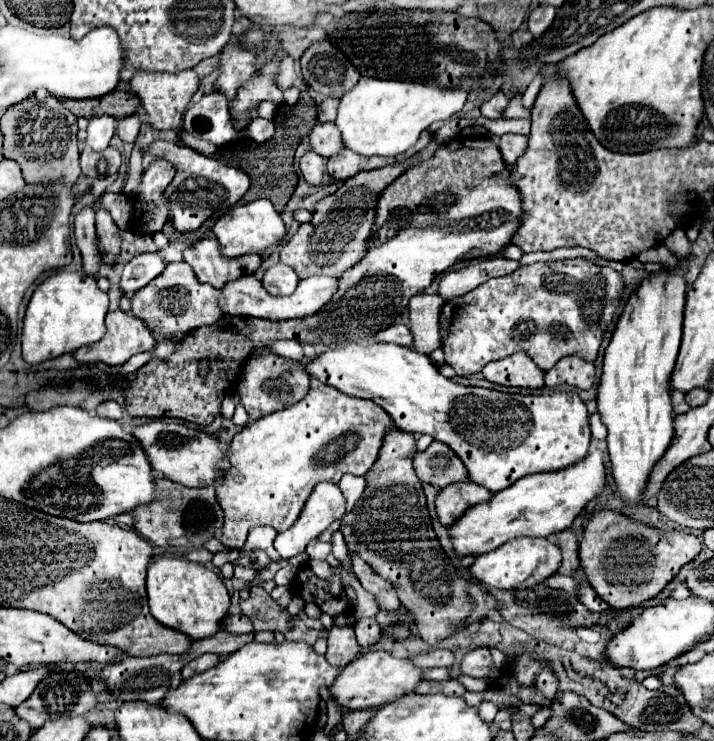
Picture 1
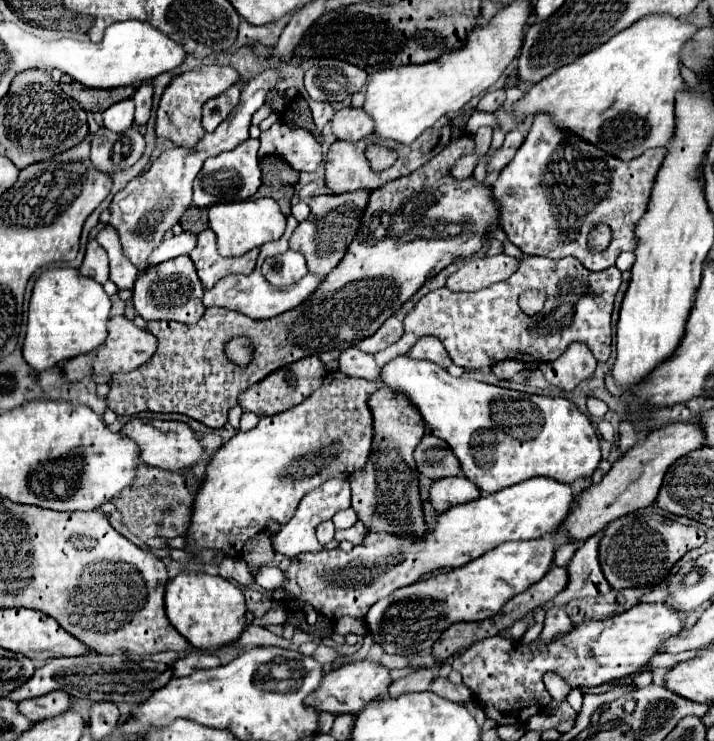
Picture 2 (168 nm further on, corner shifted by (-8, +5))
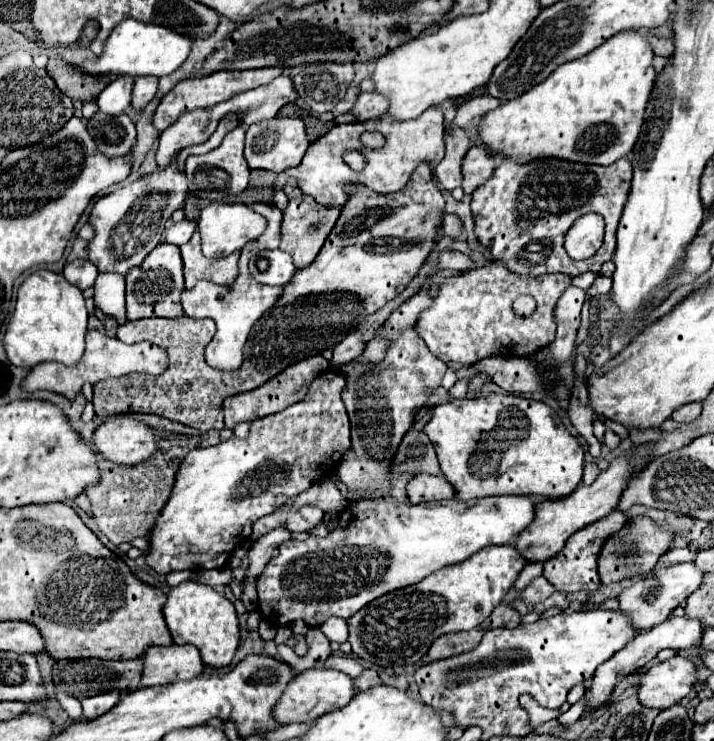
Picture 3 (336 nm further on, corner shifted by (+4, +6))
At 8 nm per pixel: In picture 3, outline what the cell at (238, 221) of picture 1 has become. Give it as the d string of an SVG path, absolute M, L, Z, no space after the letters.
M210 204L200 210L198 218L198 232L202 236L202 252L208 258L218 258L218 256L228 256L236 250L242 250L242 246L250 240L256 240L264 230L268 222L262 214L254 212L246 204Z

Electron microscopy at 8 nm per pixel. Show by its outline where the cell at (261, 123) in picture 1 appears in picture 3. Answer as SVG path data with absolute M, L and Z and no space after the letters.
M276 116L276 118L266 119L264 122L252 124L246 130L244 158L246 158L250 168L264 168L264 170L272 170L272 172L284 172L284 170L294 168L294 166L300 164L308 146L310 146L310 142L308 142L308 136L306 136L304 122L300 118L278 118Z

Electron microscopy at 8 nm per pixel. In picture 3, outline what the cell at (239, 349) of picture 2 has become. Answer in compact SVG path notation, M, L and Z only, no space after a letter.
M252 204L250 208L254 208L256 212L260 212L268 220L268 228L264 230L264 234L260 238L248 242L248 246L242 248L240 274L238 274L236 282L230 284L230 286L220 286L220 284L212 284L212 282L202 280L194 288L184 290L184 294L182 294L182 306L184 306L184 312L188 316L192 316L192 318L212 318L216 322L216 336L204 350L208 366L218 368L218 370L230 370L230 372L238 370L242 366L242 362L244 362L244 352L242 350L246 346L248 334L250 334L252 326L256 324L256 320L262 314L266 314L284 292L284 286L258 284L256 280L252 280L248 270L249 260L258 250L273 250L279 247L282 211L278 210L276 206L272 206L272 204L270 206L268 204Z

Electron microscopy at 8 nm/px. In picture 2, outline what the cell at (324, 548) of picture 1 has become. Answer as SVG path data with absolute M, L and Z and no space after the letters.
M324 521L324 523L320 523L318 527L316 527L316 537L318 537L318 541L322 543L322 545L326 545L326 543L330 543L332 539L334 539L334 523L332 521Z

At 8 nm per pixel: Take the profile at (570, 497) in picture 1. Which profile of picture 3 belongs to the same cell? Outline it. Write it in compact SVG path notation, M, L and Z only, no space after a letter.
M524 494L524 496L486 496L486 498L476 498L476 500L440 500L440 502L424 502L424 504L388 504L384 500L360 500L356 504L350 504L342 514L340 514L340 520L338 520L338 528L328 534L326 538L318 538L318 536L310 536L308 540L304 542L298 542L298 540L288 540L284 542L284 546L278 548L278 556L274 556L268 566L264 568L264 572L258 576L256 580L256 588L258 588L258 606L260 606L260 612L262 616L272 622L274 626L288 626L290 622L294 620L304 620L308 626L320 626L322 622L326 622L330 616L340 616L340 618L350 618L354 616L362 606L366 606L368 602L372 602L374 598L382 596L382 594L388 594L392 590L398 590L398 588L406 588L410 584L416 584L420 582L422 578L426 578L428 574L444 568L444 566L450 566L450 564L458 564L466 558L470 558L474 552L478 552L480 548L486 548L490 544L508 544L512 542L522 530L526 530L532 520L536 518L536 498L530 496L530 494Z

